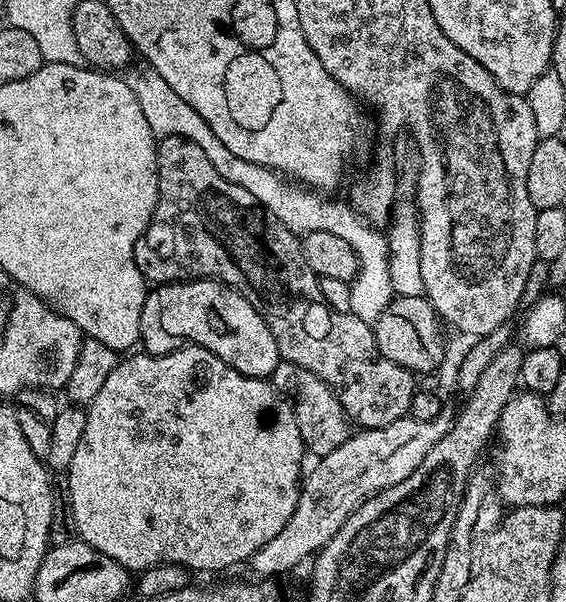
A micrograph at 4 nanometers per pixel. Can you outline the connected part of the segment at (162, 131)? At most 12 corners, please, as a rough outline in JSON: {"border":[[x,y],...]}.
{"border":[[157,70],[132,80],[154,138],[183,136],[271,214],[309,215],[357,258],[351,313],[395,298],[389,241],[348,202],[236,156]]}

